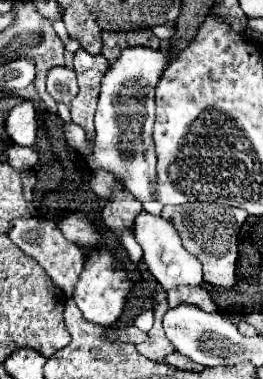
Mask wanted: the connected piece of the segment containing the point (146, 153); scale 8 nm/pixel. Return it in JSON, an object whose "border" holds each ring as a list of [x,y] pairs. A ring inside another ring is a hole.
{"border":[[[128,47],[118,61],[108,67],[102,79],[98,111],[96,111],[96,139],[94,149],[86,157],[94,169],[110,171],[138,201],[156,201],[152,185],[156,185],[156,153],[152,145],[154,125],[154,87],[158,85],[162,71],[168,67],[168,49]]]}

